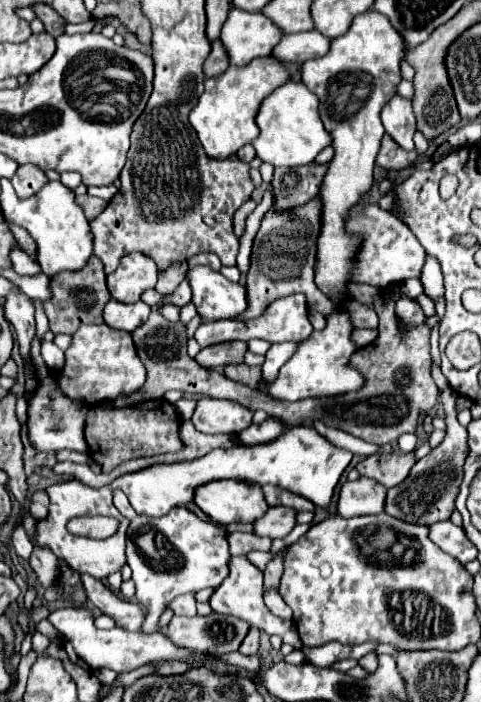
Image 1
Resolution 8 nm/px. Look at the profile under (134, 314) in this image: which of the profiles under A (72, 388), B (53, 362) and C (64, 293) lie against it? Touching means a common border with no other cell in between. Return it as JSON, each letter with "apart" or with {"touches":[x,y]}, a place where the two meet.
{"A":{"touches":[118,329]},"B":"apart","C":{"touches":[103,310]}}

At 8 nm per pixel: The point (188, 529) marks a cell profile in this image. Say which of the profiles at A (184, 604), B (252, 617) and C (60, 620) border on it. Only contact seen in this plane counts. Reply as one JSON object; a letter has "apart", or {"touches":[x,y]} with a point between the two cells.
{"A":{"touches":[179,595]},"B":{"touches":[227,574]},"C":{"touches":[147,633]}}

